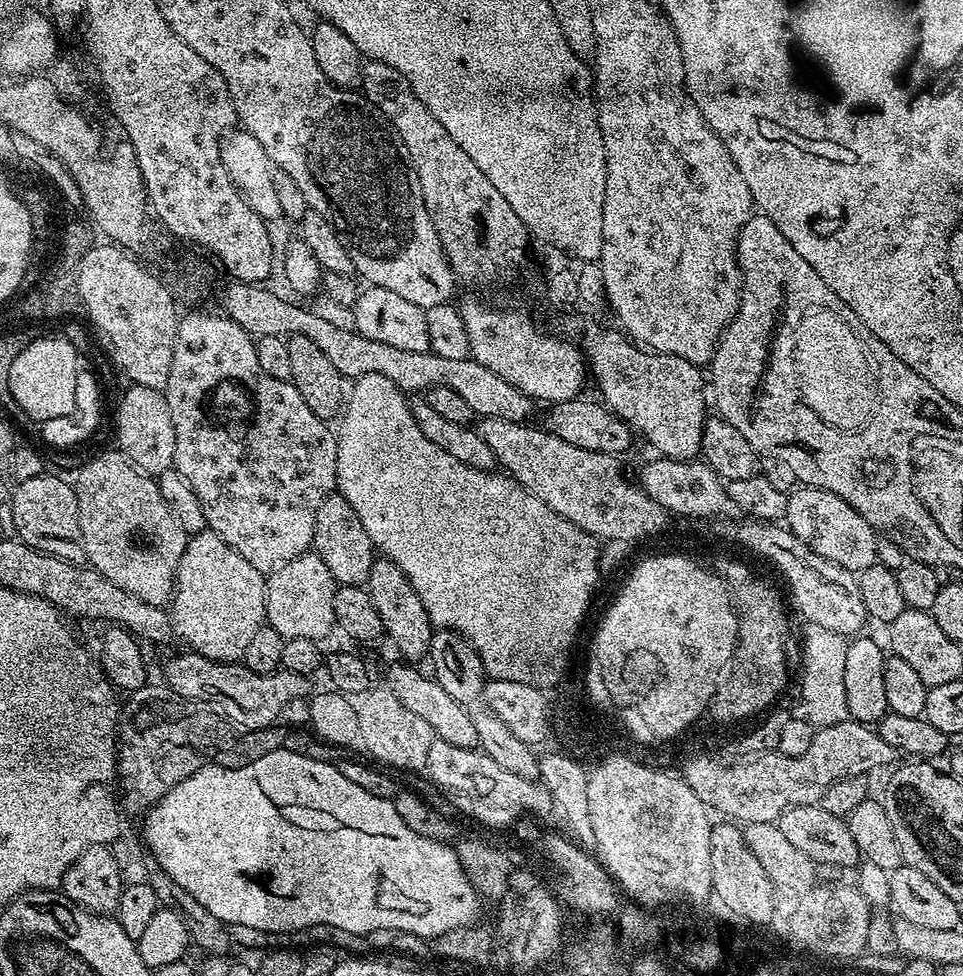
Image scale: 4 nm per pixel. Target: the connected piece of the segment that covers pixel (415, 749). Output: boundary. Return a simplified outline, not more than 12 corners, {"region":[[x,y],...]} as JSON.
{"region":[[387,687],[351,697],[356,736],[392,768],[424,768],[433,732]]}

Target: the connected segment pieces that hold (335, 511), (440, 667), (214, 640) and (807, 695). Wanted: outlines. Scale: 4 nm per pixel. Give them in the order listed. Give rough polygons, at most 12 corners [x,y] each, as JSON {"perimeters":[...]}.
{"perimeters":[[[346,498],[312,513],[311,551],[337,585],[363,585],[374,545]],[[433,631],[426,660],[473,720],[479,751],[535,777],[533,749],[482,703],[486,673],[456,632]],[[218,534],[188,536],[170,624],[231,661],[265,623],[261,569]],[[809,625],[801,717],[815,729],[849,719],[845,639]]]}

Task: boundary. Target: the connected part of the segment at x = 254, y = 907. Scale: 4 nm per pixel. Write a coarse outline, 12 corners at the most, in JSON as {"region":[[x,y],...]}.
{"region":[[279,748],[144,819],[225,926],[437,938],[452,846]]}

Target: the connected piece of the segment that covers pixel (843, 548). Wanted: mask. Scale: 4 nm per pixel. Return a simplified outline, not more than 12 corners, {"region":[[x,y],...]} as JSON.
{"region":[[796,486],[786,527],[848,574],[877,563],[878,534],[836,494]]}

